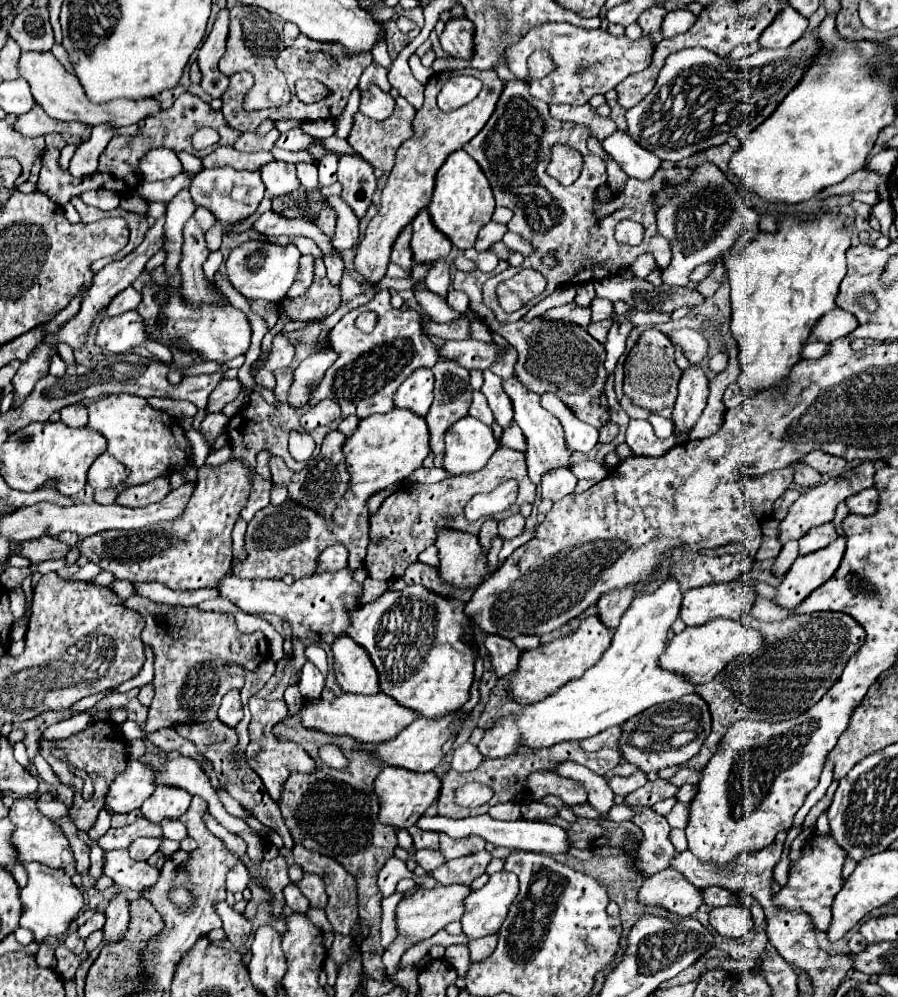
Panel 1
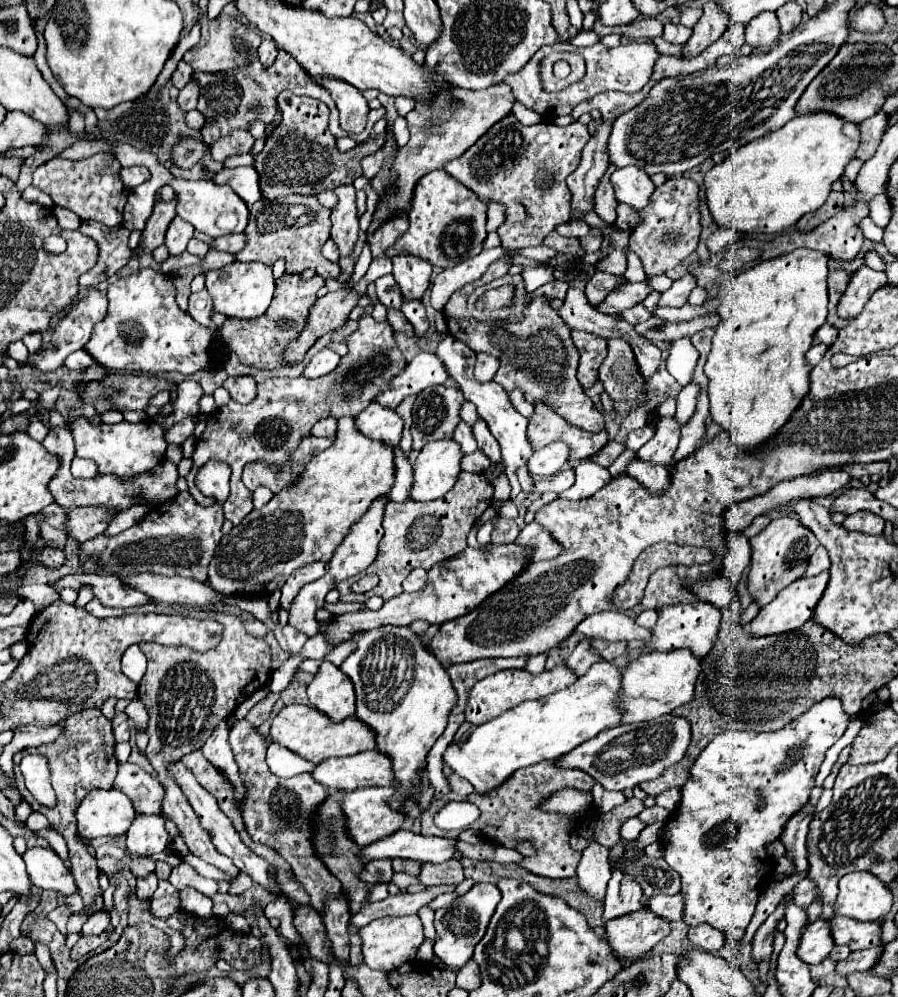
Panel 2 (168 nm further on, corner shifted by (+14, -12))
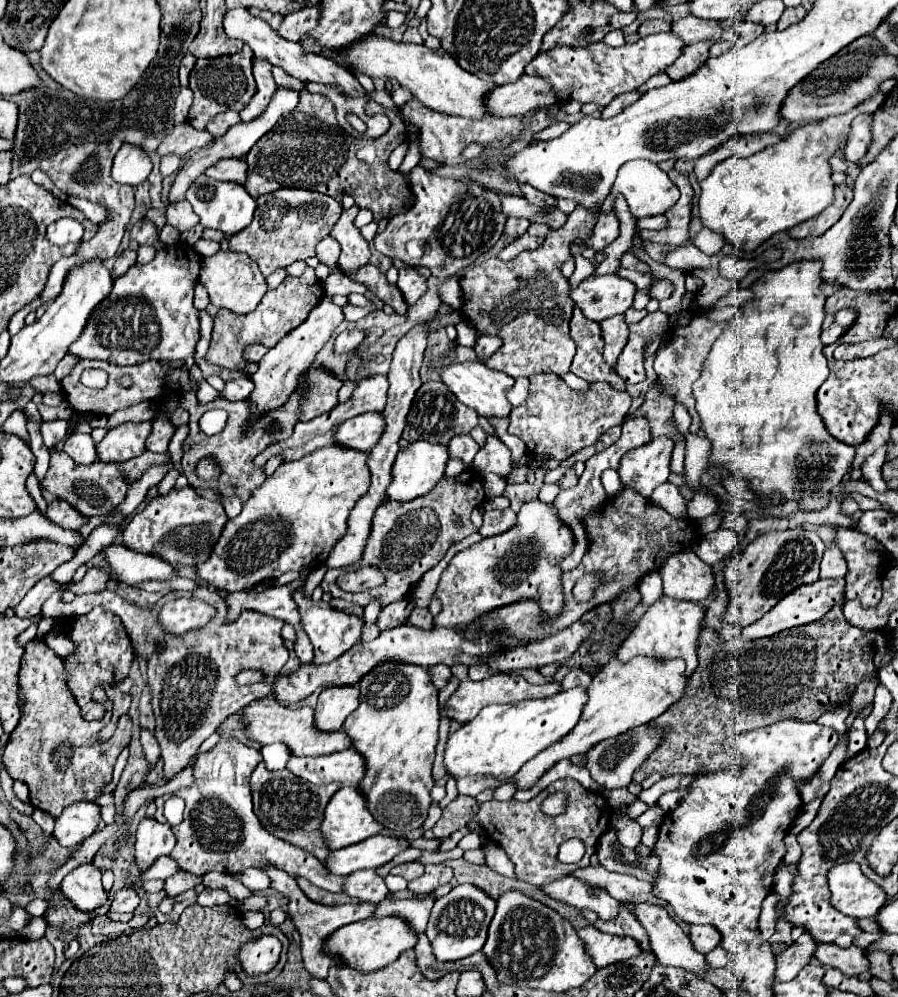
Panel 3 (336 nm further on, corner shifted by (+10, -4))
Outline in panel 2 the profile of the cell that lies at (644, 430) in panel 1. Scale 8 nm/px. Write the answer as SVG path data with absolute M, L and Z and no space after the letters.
M638 457L630 459L630 463L626 465L626 473L640 481L642 485L646 485L652 493L662 493L662 489L670 485L670 473L666 471L664 465L642 461Z

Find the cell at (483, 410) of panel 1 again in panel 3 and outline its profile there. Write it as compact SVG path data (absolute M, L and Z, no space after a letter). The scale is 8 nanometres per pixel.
M460 435L460 437L454 437L448 445L448 453L450 453L450 459L460 459L464 461L466 469L472 469L474 465L474 455L478 453L478 445L476 441L470 437L470 435Z

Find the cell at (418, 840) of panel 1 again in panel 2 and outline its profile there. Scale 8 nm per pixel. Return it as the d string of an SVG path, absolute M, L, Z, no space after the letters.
M394 859L392 867L394 871L404 871L410 875L420 875L420 861L412 861L412 859Z

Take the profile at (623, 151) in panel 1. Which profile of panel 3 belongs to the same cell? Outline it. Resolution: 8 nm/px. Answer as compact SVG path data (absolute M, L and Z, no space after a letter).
M630 161L618 171L618 179L614 183L614 191L622 193L626 197L628 209L634 215L634 219L640 217L654 217L654 215L664 215L666 209L678 201L680 191L678 187L668 179L668 175L652 161Z

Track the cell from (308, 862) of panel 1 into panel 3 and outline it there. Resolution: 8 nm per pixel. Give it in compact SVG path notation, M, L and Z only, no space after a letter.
M264 763L256 767L256 771L250 777L252 785L252 799L254 799L254 813L260 819L262 827L272 833L274 837L280 837L282 841L296 845L300 849L306 849L314 853L322 861L326 853L326 845L322 845L322 837L318 833L318 825L322 823L322 813L330 801L330 797L342 787L340 783L330 783L330 785L310 785L308 781L302 781L300 777L294 777L290 771L268 771Z

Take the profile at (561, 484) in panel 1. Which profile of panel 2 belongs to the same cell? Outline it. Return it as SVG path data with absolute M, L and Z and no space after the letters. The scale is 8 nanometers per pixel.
M518 469L518 481L520 481L524 493L528 493L528 495L534 493L534 485L536 485L536 481L532 479L532 475L530 475L528 469Z

